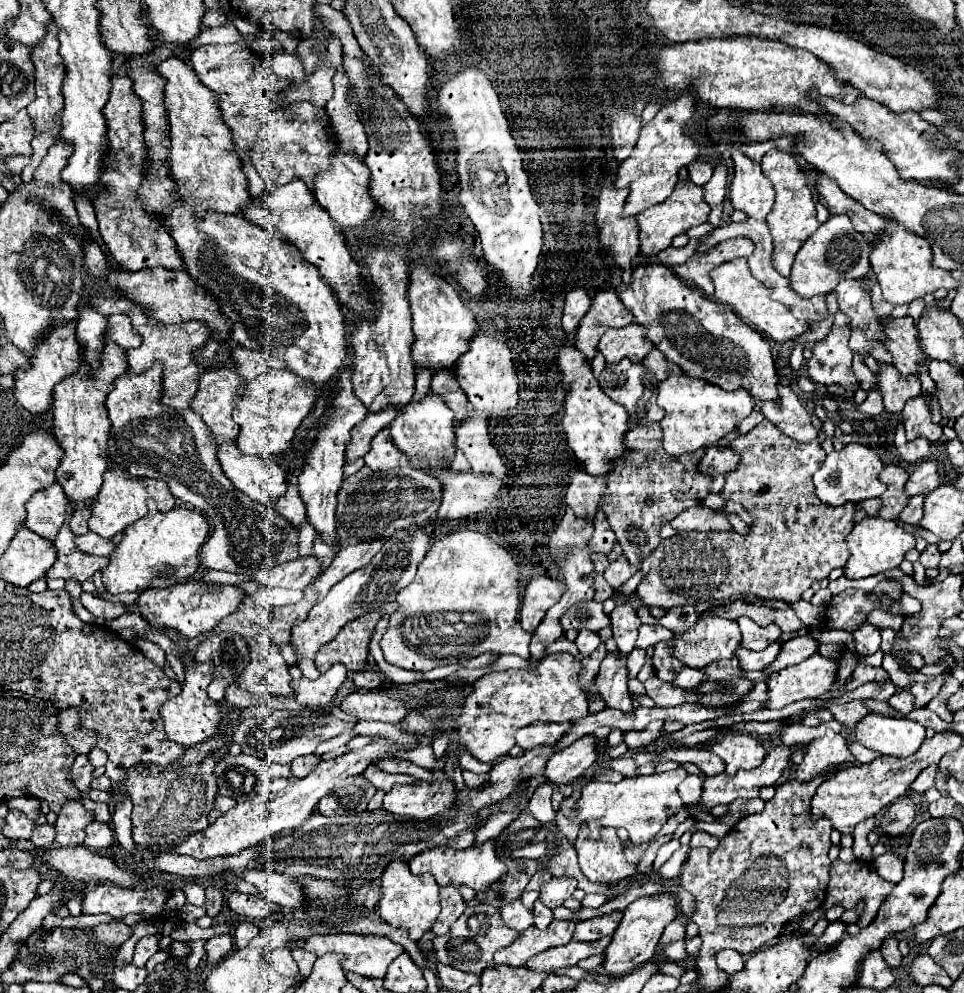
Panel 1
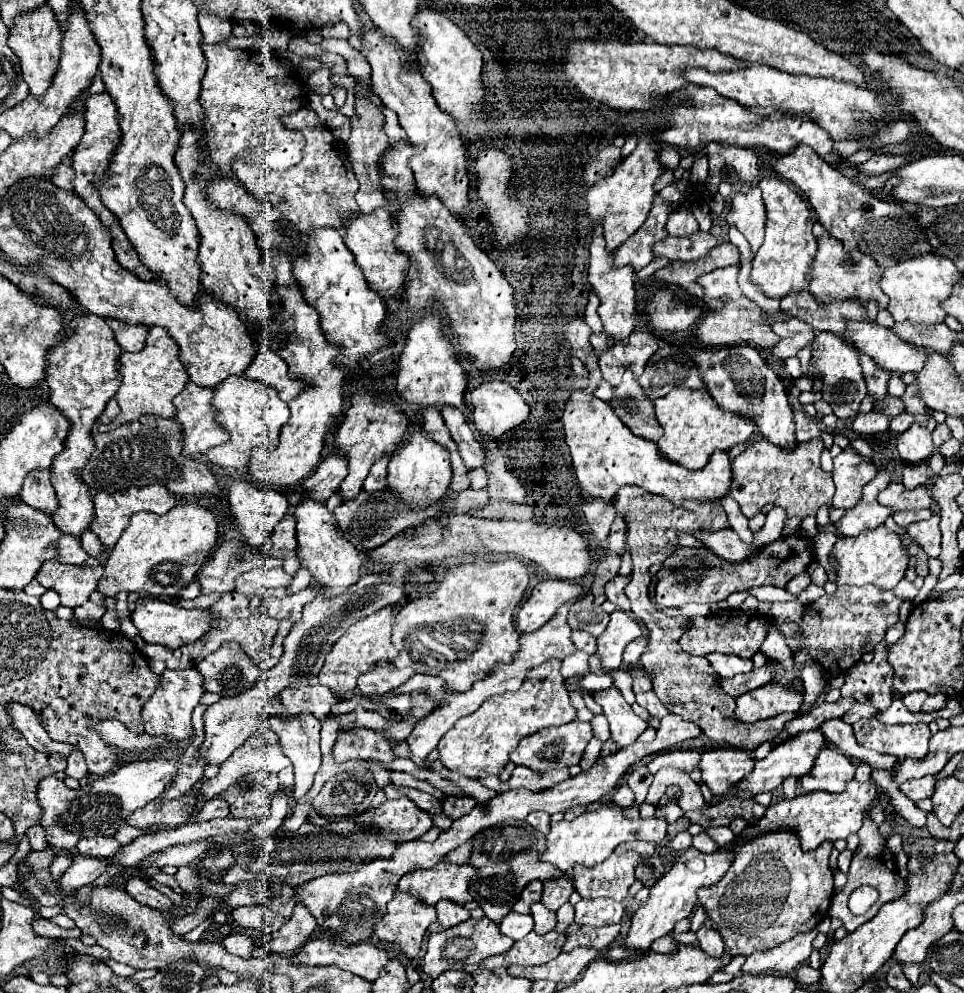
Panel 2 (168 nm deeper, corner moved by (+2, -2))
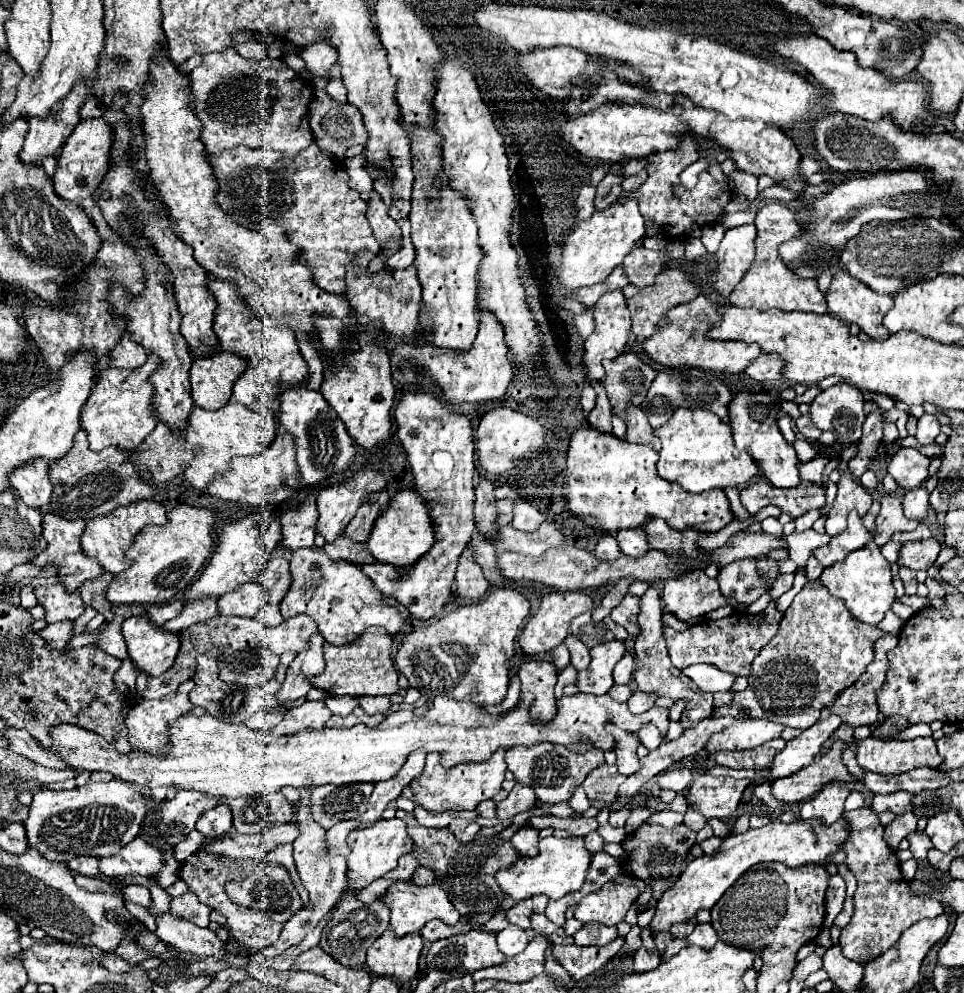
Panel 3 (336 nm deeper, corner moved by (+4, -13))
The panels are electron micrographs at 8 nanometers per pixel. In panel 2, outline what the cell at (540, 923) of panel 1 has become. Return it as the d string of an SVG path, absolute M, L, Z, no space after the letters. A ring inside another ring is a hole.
M541 902L531 904L531 916L535 918L535 932L537 934L547 934L557 926L555 912L549 912Z

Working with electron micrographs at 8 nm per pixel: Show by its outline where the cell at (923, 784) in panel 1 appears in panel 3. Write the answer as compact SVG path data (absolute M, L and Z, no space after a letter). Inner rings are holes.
M895 791L895 793L887 793L887 795L875 795L871 809L881 813L881 811L893 811L895 815L913 811L913 795L907 791Z

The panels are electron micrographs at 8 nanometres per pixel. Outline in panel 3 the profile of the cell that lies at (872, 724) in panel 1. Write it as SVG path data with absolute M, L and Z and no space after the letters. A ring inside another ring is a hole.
M867 737L857 741L855 755L863 769L889 775L915 767L937 767L941 763L931 737L915 737L909 741L881 741Z

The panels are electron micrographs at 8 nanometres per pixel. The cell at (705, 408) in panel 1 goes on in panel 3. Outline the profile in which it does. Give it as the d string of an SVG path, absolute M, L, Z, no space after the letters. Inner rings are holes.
M679 407L665 425L655 429L655 435L663 445L657 461L659 475L671 483L681 485L689 493L725 487L743 489L759 471L751 455L735 451L731 427L711 411Z

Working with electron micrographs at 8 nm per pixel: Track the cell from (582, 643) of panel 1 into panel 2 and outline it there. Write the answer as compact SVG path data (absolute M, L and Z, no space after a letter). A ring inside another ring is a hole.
M573 630L573 642L575 642L577 650L583 650L587 654L595 654L595 650L597 650L595 638L585 630Z

